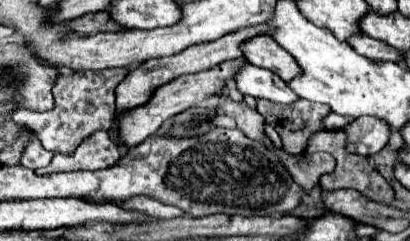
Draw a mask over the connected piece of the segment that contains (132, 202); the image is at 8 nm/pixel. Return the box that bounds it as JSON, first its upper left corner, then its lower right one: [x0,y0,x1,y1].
[118,195,186,219]

